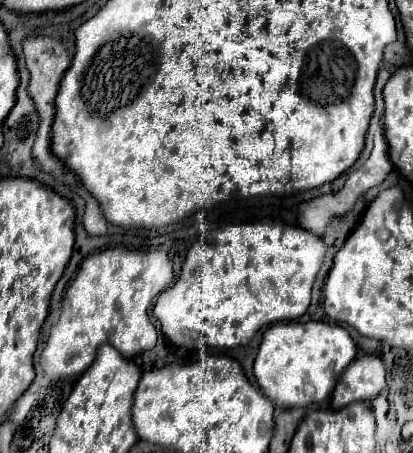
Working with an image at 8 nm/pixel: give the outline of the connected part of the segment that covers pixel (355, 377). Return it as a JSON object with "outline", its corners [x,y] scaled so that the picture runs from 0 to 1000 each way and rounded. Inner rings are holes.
{"outline":[[[908,781],[869,786],[840,808],[840,821],[821,830],[801,896],[821,905],[864,883],[903,883],[908,874],[918,874],[932,848],[937,821],[923,790]]]}

